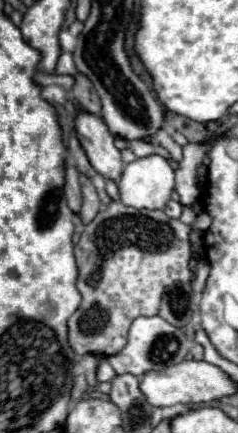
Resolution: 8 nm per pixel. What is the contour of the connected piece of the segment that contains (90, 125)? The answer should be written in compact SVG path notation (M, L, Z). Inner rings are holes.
M81 111L75 119L75 129L93 169L105 179L119 181L125 163L121 159L121 151L115 147L115 137L109 133L107 125L103 125L99 117Z

